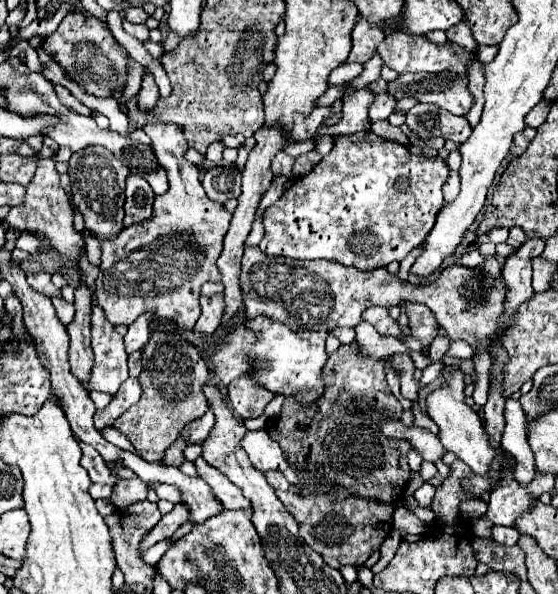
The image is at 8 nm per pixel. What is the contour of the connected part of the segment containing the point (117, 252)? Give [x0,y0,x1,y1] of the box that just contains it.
[97,68,231,334]

